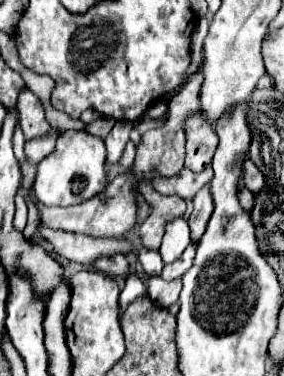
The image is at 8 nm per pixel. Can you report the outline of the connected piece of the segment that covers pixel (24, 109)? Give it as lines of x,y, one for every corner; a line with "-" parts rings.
24,88
18,96
18,104
16,110
20,114
20,126
24,130
26,140
30,138
38,138
44,136
50,130
50,124
44,118
44,108
40,104
40,100
28,90

